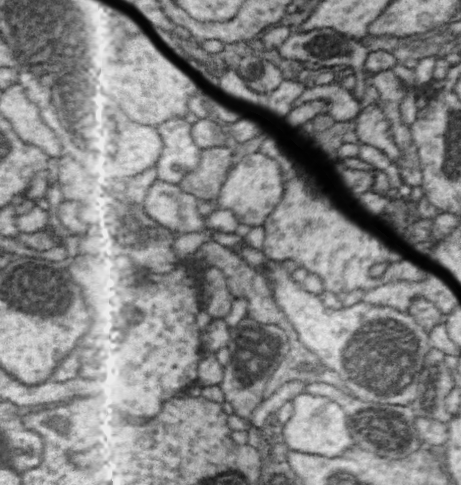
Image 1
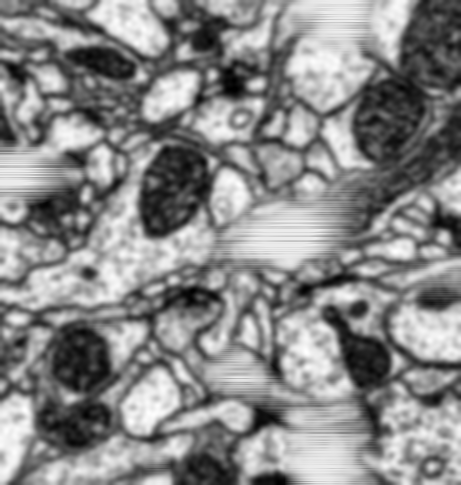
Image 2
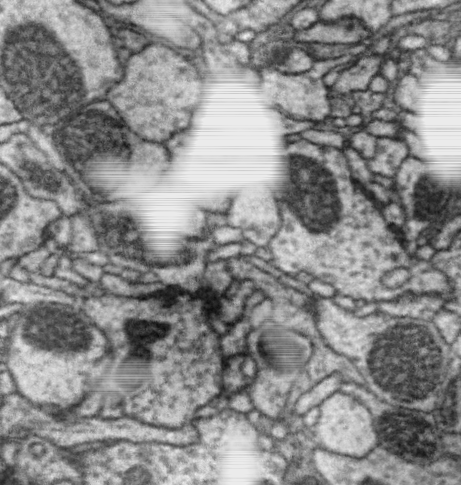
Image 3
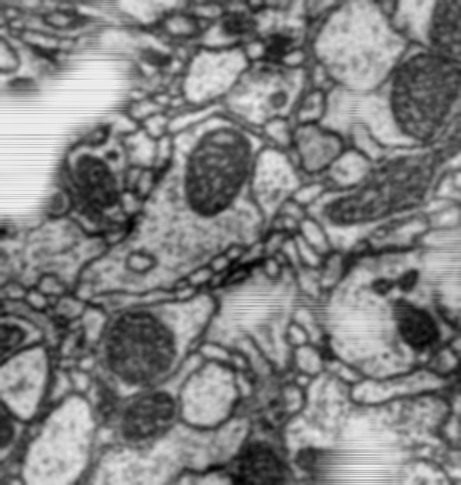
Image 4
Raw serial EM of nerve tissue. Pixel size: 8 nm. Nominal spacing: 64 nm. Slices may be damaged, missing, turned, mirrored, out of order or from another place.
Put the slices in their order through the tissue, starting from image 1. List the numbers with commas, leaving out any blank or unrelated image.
1, 3, 4, 2

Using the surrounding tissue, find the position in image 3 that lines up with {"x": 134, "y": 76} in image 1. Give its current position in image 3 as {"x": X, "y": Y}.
{"x": 141, "y": 97}

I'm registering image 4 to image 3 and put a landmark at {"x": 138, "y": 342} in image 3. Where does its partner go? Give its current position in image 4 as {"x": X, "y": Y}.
{"x": 404, "y": 295}

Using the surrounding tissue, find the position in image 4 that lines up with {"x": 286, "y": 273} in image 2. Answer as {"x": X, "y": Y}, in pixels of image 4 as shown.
{"x": 335, "y": 249}

